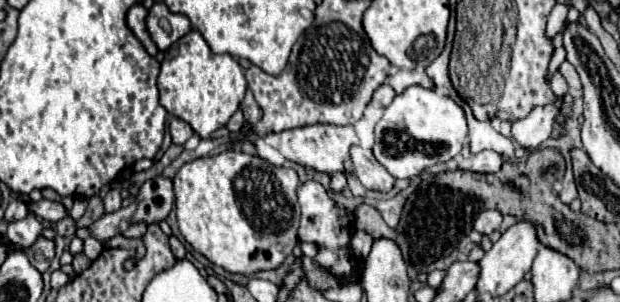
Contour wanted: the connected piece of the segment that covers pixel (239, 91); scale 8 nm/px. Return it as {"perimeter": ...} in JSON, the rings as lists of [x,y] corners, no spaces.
{"perimeter":[[[197,30],[187,32],[167,48],[157,84],[163,108],[185,120],[201,138],[209,138],[217,128],[227,124],[241,106],[247,90],[245,74],[239,62],[231,54],[213,54]]]}

